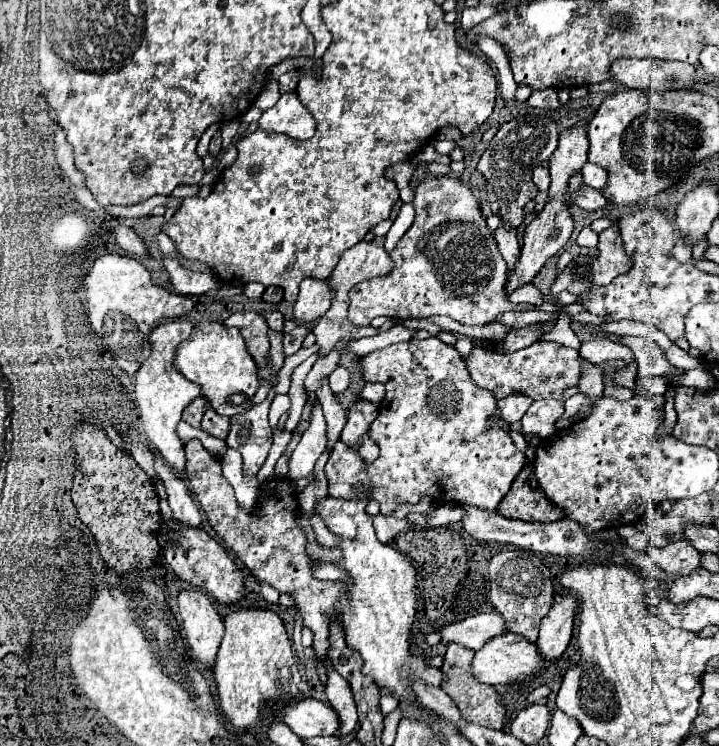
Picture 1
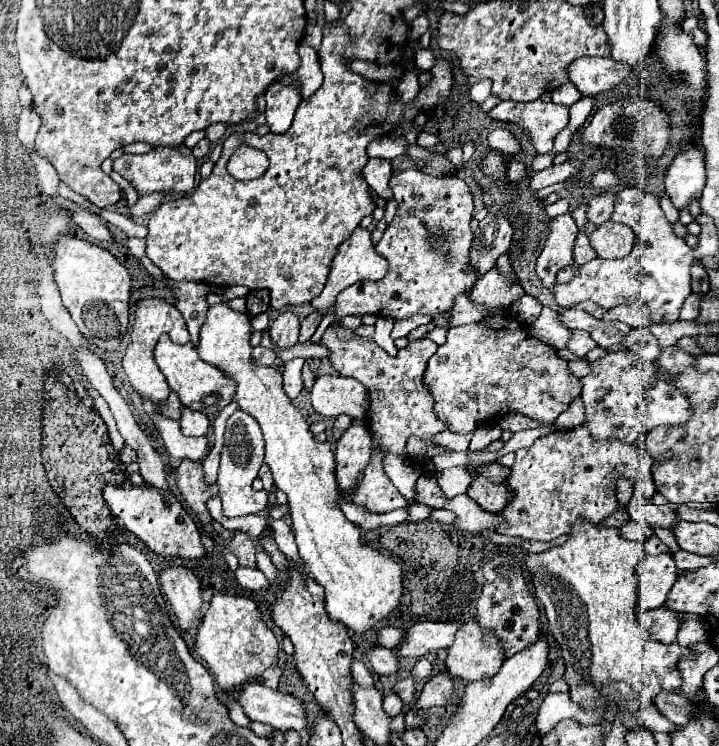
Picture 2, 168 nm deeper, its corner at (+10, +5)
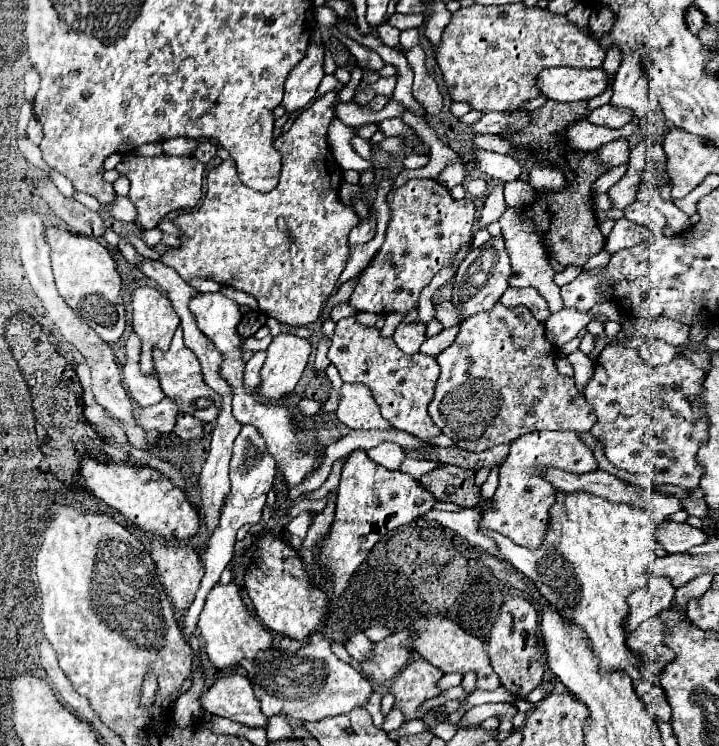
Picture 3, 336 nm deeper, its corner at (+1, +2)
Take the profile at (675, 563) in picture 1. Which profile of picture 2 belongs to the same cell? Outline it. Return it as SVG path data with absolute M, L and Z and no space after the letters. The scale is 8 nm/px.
M672 553L646 555L638 565L638 609L662 607L672 585L676 583L678 569Z

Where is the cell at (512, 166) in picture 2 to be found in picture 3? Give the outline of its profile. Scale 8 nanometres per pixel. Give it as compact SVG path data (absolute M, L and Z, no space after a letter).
M477 150L475 152L477 168L479 172L489 178L489 180L501 180L501 182L511 182L517 180L521 174L519 162L515 162L507 154L497 154L497 152L487 152L487 150Z

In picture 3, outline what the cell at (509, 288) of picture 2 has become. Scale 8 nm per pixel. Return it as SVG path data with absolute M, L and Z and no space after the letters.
M501 302L491 312L471 316L461 324L461 330L445 352L437 356L441 376L435 386L435 396L429 404L429 416L439 430L449 436L459 448L483 452L497 444L509 444L515 438L537 430L577 430L589 432L597 422L593 406L575 388L573 378L561 376L555 368L555 348L545 340L543 324L523 308L505 308Z

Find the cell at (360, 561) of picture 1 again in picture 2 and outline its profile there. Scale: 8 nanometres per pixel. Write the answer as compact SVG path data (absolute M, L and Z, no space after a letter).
M226 303L212 305L200 329L198 353L204 361L220 367L238 387L234 401L256 417L266 441L264 463L272 469L274 483L288 495L296 545L306 569L324 587L326 613L350 631L362 635L390 617L400 605L404 577L396 559L362 543L360 527L350 523L338 505L338 483L334 477L334 453L330 443L316 443L302 413L282 391L282 375L274 367L256 365L250 345L250 317L230 309Z

